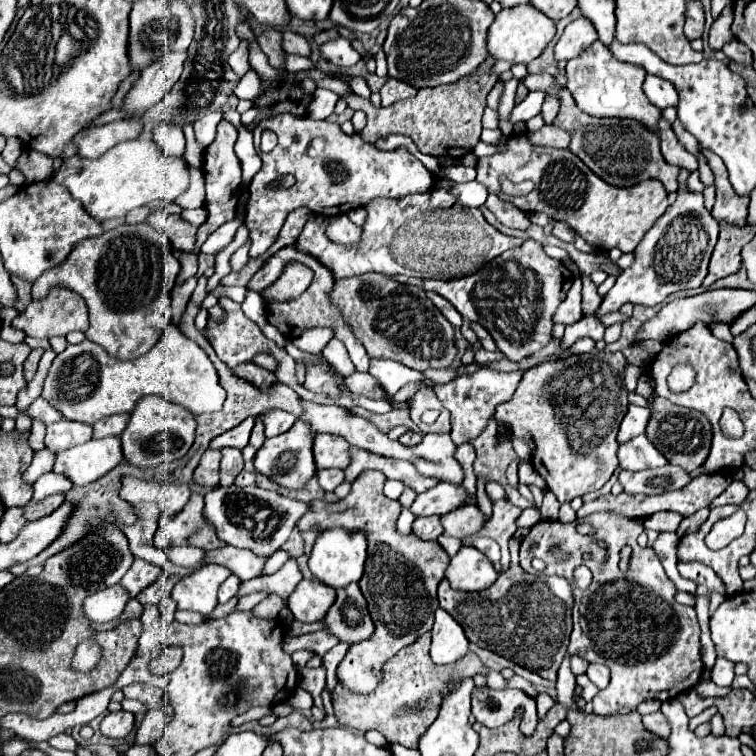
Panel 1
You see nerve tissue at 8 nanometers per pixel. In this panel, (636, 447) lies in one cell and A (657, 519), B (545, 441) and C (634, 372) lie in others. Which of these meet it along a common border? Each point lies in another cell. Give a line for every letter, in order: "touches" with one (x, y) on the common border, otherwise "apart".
A: apart
B: touches (617, 456)
C: apart

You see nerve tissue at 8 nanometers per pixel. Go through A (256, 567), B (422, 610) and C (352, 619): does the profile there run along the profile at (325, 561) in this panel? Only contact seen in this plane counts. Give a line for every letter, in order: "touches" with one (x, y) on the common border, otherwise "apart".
A: apart
B: touches (353, 531)
C: touches (346, 585)

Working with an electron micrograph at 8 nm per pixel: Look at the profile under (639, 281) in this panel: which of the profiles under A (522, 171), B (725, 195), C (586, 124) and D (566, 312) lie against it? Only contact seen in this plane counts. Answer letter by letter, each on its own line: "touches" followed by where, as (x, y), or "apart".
A: touches (652, 226)
B: touches (714, 217)
C: touches (677, 180)
D: touches (575, 322)

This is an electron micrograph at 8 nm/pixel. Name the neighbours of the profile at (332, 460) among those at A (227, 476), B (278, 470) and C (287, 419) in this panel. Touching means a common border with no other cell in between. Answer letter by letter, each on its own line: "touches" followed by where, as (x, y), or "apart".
A: apart
B: touches (312, 452)
C: apart

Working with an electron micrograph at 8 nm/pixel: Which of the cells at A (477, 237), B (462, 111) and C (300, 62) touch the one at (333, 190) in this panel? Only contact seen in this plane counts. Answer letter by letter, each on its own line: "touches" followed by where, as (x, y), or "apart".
A: touches (400, 196)
B: touches (365, 139)
C: apart

